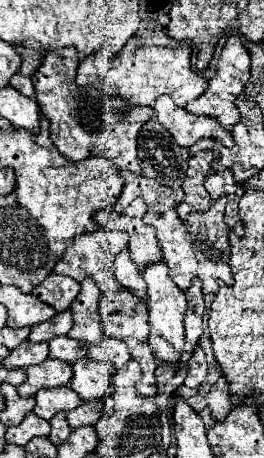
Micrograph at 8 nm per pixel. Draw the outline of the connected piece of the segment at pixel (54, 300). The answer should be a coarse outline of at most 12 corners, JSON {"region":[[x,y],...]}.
{"region":[[51,273],[33,295],[55,311],[65,311],[81,285]]}

